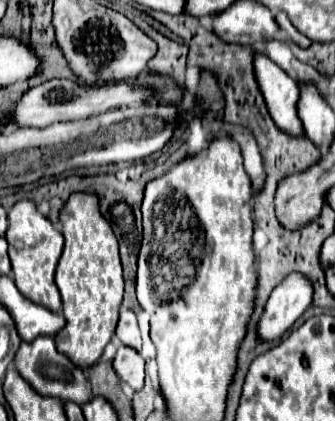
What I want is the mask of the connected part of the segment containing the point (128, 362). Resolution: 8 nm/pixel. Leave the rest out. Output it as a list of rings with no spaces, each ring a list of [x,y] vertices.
[[[120,346],[114,358],[116,374],[136,392],[144,388],[144,364],[144,358],[130,346]]]

